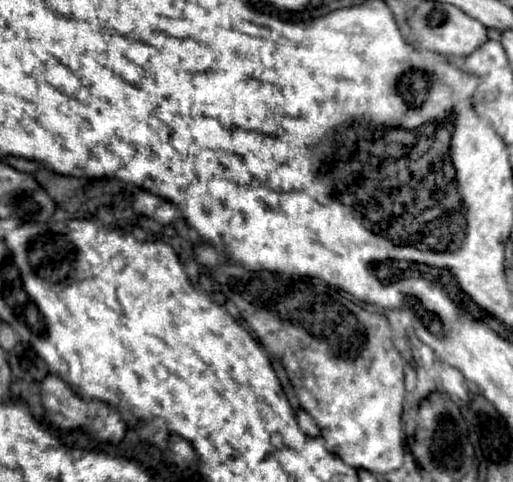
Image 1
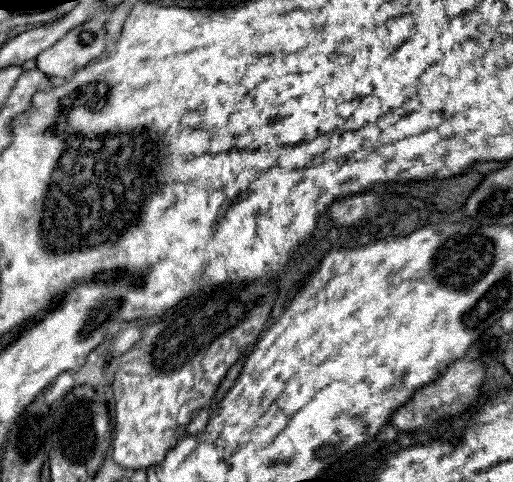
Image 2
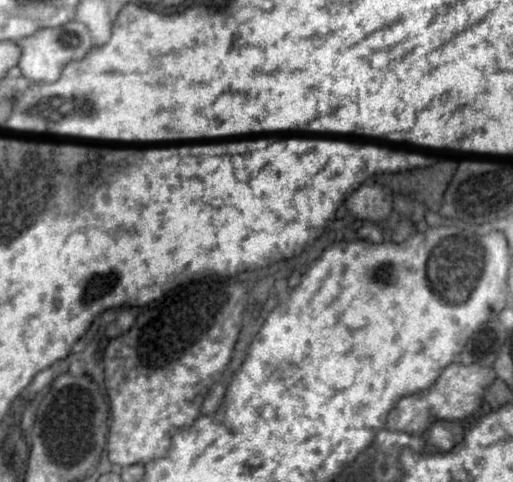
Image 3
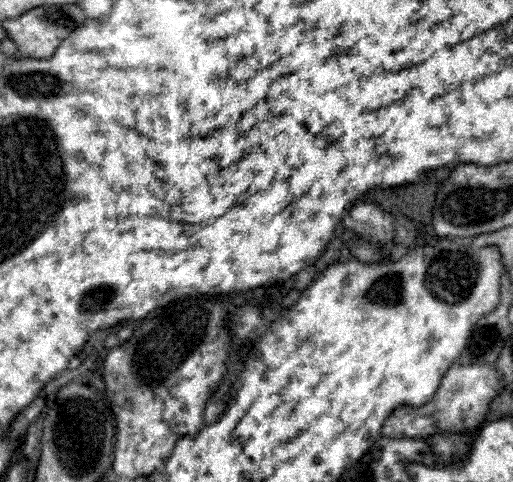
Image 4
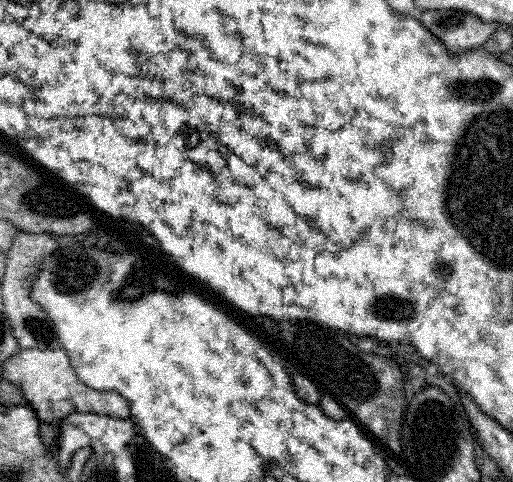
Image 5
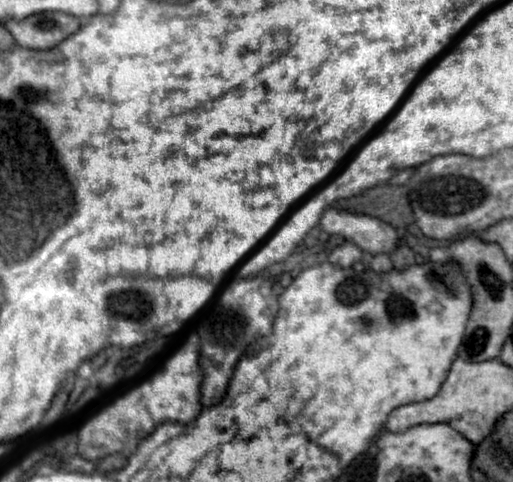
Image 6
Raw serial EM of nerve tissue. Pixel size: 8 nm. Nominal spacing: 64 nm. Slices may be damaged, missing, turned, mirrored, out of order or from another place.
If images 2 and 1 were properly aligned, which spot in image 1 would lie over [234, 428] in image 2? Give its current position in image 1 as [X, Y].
[268, 422]

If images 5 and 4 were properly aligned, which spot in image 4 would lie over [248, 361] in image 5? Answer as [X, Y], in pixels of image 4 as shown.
[275, 378]

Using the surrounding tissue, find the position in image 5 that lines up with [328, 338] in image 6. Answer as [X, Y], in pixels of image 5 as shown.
[196, 334]

